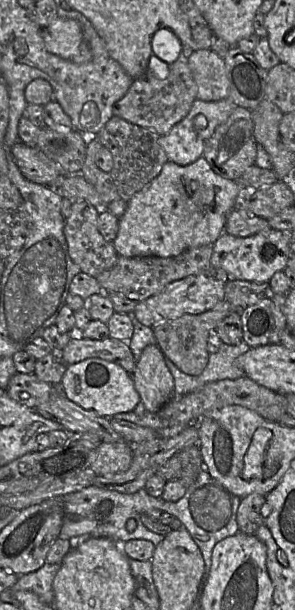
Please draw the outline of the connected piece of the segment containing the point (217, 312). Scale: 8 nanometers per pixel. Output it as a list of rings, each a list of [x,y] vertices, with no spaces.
[[[222,301],[211,310],[198,315],[183,315],[179,318],[165,321],[153,327],[153,334],[157,340],[157,346],[164,357],[172,361],[183,373],[190,376],[198,376],[206,368],[209,360],[207,342],[209,332],[216,329],[218,323],[231,313],[240,313],[242,310],[227,301]]]

